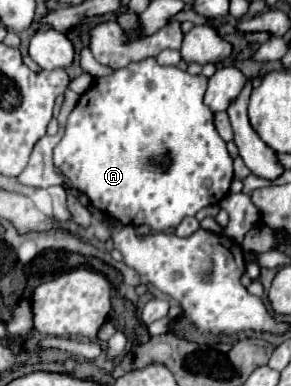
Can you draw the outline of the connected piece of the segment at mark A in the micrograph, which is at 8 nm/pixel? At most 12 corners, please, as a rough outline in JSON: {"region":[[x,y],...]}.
{"region":[[156,58],[80,96],[54,164],[154,232],[226,196],[208,78]]}

